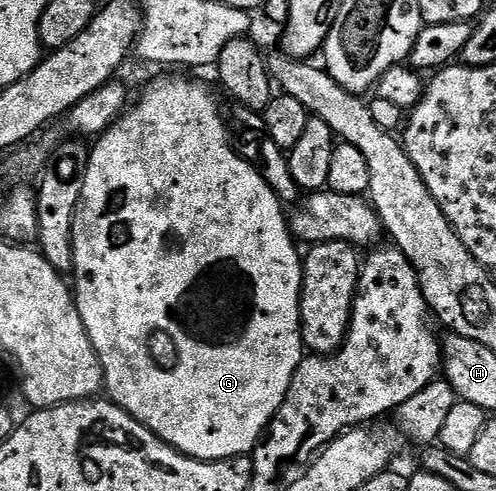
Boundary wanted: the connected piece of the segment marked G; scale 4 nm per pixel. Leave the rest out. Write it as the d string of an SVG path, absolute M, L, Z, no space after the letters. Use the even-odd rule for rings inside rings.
M165 72L162 78L149 82L145 91L136 98L126 109L120 118L115 119L108 128L92 143L89 151L89 167L83 180L83 196L79 200L79 208L75 212L75 224L73 225L73 269L71 271L71 289L73 298L77 301L79 316L83 320L83 328L87 328L87 336L95 348L95 352L101 361L101 367L105 373L103 383L104 389L109 390L108 397L121 406L131 417L139 420L155 436L159 436L168 446L175 448L180 454L186 454L189 458L198 458L200 462L218 462L224 458L239 458L252 455L261 441L263 435L268 431L270 422L273 421L277 410L285 403L287 388L291 388L291 380L299 368L303 357L303 343L301 341L301 267L303 265L303 254L295 241L287 221L287 214L284 214L281 199L275 196L275 192L263 180L261 171L251 162L245 162L239 157L236 149L231 145L231 134L227 129L227 122L221 119L221 106L217 98L201 82L193 78L180 78L180 73Z

